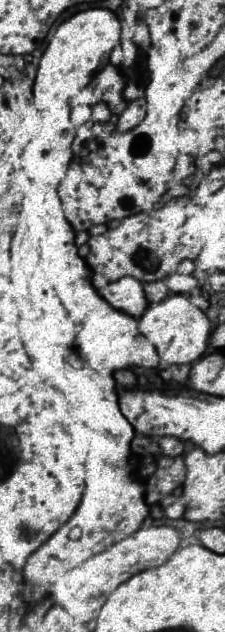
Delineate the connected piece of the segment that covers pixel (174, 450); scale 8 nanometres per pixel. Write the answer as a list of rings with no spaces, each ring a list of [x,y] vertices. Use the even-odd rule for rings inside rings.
[[[173,436],[161,438],[159,446],[161,446],[161,450],[163,450],[165,456],[181,456],[185,452],[185,444],[179,438],[173,438]]]

